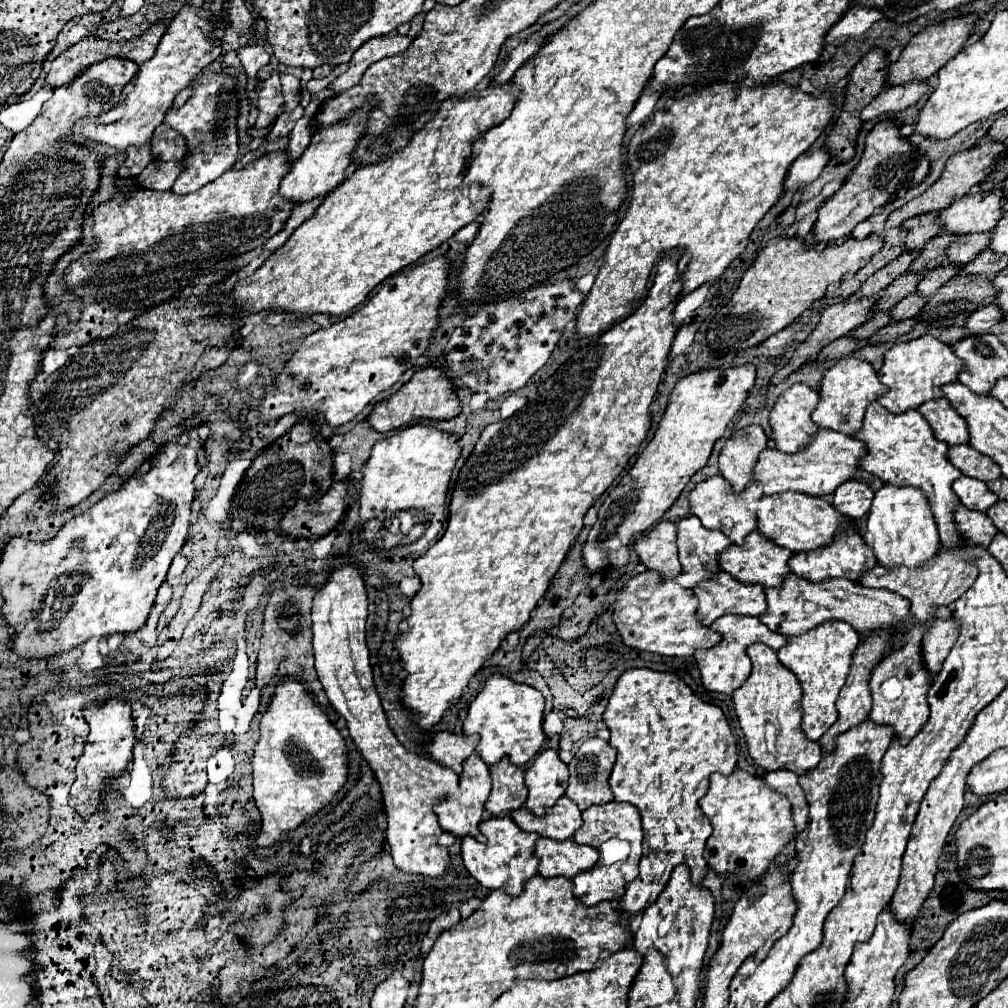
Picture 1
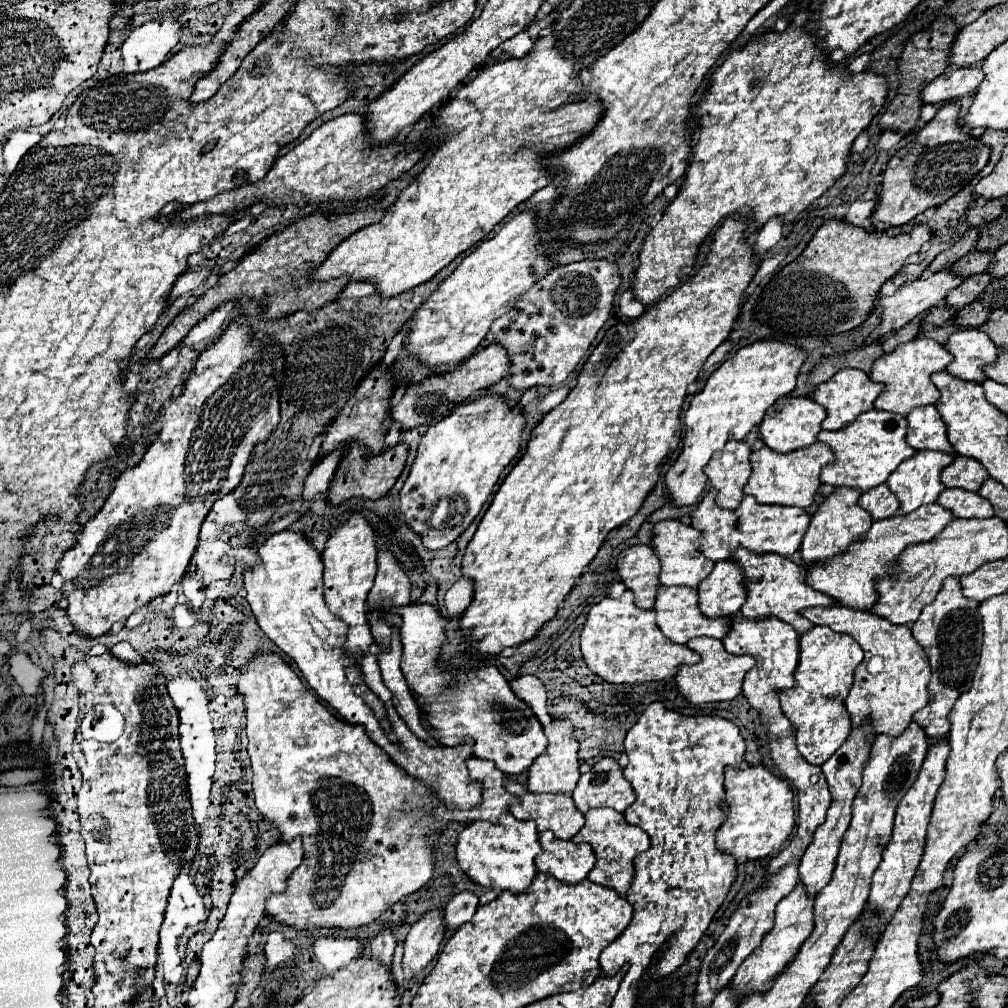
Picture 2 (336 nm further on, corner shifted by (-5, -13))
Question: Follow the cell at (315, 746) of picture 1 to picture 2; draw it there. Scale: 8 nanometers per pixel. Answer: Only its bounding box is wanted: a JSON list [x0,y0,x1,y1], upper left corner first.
[237,654,511,932]

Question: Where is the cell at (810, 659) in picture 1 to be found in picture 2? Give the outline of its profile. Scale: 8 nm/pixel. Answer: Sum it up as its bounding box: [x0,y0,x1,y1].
[779,626,863,766]

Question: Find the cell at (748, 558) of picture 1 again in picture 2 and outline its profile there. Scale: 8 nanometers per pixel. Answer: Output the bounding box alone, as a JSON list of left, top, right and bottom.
[697,562,745,618]

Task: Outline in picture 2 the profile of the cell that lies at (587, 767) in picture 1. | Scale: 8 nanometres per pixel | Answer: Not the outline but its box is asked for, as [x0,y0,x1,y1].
[573,758,635,812]

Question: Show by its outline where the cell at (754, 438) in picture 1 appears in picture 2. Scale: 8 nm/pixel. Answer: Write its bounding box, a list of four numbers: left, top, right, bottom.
[705,440,751,510]

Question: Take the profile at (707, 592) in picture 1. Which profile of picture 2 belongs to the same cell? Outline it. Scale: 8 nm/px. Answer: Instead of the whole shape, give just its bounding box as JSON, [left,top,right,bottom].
[653,586,731,644]

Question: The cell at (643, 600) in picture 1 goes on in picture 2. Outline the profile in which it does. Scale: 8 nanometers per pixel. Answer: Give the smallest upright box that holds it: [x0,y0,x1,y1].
[581,590,699,684]

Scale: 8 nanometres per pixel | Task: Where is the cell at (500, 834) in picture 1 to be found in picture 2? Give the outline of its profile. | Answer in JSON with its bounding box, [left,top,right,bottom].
[457,812,541,894]

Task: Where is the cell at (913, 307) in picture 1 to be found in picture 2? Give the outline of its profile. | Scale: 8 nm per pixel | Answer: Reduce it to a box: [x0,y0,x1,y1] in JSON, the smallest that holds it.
[945,272,993,308]

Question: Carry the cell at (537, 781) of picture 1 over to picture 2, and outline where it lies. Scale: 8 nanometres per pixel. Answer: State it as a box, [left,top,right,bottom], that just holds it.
[529,720,579,794]

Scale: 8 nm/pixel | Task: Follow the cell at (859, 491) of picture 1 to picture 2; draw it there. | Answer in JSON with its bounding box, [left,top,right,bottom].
[859,484,899,520]

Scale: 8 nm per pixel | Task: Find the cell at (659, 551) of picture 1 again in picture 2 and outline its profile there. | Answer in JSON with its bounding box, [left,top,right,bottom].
[617,546,661,610]

